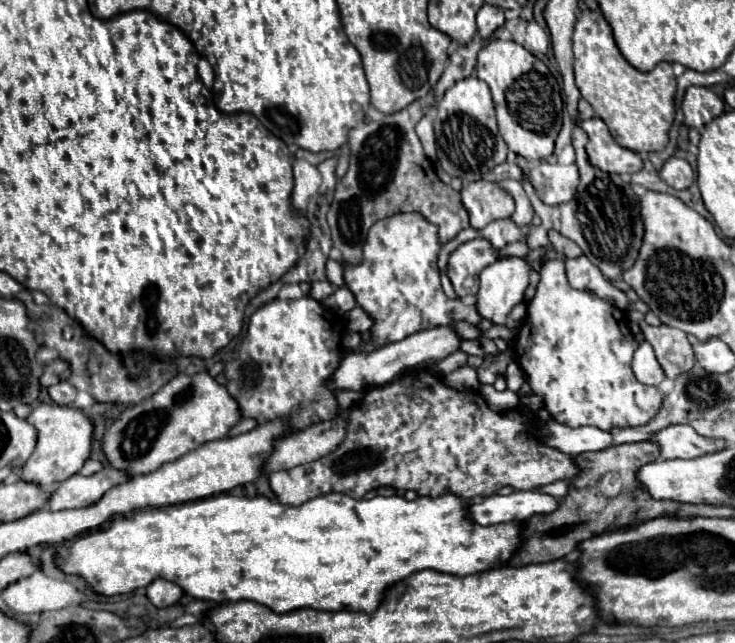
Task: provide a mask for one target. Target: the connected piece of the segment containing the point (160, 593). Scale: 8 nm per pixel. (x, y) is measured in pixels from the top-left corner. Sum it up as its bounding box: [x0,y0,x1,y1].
[147,578,183,608]

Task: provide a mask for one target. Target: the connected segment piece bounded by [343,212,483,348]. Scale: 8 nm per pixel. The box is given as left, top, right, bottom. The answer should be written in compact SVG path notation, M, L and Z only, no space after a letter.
M401 212L381 218L369 228L363 246L363 258L357 266L343 262L345 286L353 292L355 300L373 320L371 342L375 348L439 324L451 324L459 320L479 324L483 320L477 314L477 306L465 306L459 298L451 300L443 292L437 266L439 250L441 240L437 226L433 226L433 222L429 222L423 214Z

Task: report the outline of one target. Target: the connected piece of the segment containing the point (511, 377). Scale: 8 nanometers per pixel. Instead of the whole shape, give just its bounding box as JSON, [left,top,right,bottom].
[505,362,525,392]

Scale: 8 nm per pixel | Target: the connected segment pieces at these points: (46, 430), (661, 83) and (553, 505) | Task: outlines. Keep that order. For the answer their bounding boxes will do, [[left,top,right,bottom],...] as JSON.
[[21,404,93,486],[573,8,677,154],[469,490,557,526]]

